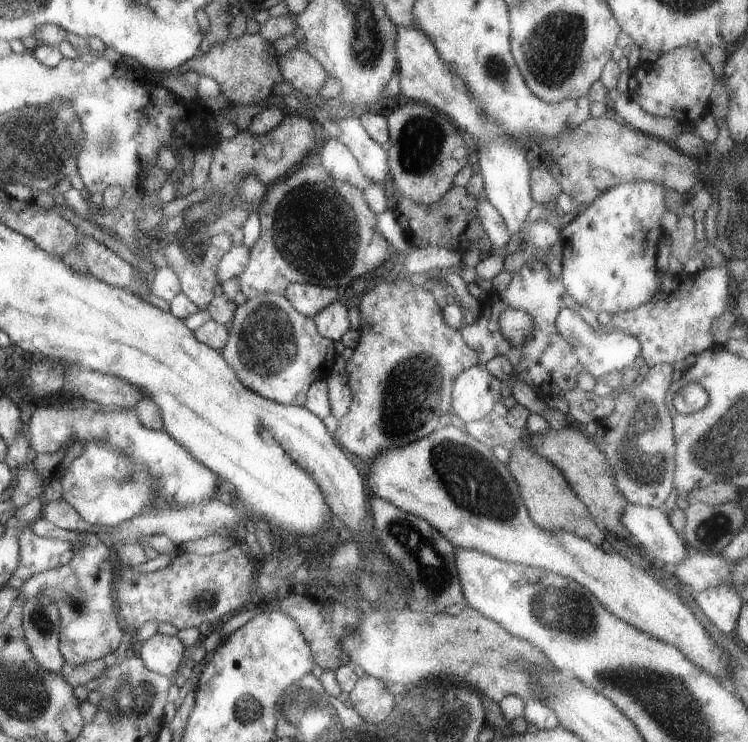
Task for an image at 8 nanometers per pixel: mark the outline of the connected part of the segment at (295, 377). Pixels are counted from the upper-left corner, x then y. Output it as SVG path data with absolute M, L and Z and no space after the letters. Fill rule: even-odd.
M263 293L248 298L243 304L236 306L227 327L225 344L219 349L223 360L233 369L239 382L246 389L267 400L282 405L303 407L309 385L332 370L336 355L334 342L322 337L316 331L313 319L299 314L283 295Z

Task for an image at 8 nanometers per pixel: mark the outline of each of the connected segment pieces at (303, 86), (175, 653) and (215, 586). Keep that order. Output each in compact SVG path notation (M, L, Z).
M297 47L279 56L278 67L282 80L308 97L317 94L328 75L311 55Z
M153 633L136 645L135 652L147 670L171 678L187 650L176 636Z
M233 544L225 550L214 552L210 555L198 555L195 553L181 553L177 555L167 566L138 573L130 567L119 566L114 573L113 594L116 603L116 616L125 620L127 627L137 630L145 621L154 620L158 623L172 624L177 630L198 627L201 622L215 622L223 618L229 612L235 612L241 604L249 600L249 596L255 593L253 568L250 556L242 544Z

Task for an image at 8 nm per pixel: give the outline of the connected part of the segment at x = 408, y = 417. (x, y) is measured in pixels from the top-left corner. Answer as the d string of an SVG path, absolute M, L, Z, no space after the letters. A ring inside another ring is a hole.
M391 278L391 280L385 282L385 284L375 284L374 288L371 288L369 292L363 294L361 298L355 298L355 301L360 318L360 326L358 327L360 330L360 337L358 343L353 348L353 354L346 360L343 370L343 373L347 375L348 387L352 394L351 404L347 412L341 416L341 418L338 418L338 425L334 430L333 437L337 444L347 452L363 470L363 466L368 466L370 460L382 450L388 449L391 446L396 447L408 442L413 442L437 429L439 427L439 416L451 410L450 392L454 378L466 368L477 365L479 362L477 353L463 342L460 331L451 329L443 323L443 319L440 316L440 308L435 302L433 295L429 291L426 291L421 285L410 284L402 279Z

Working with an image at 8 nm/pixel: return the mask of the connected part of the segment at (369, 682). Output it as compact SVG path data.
M365 674L357 679L347 696L353 710L369 724L380 723L395 706L393 695L387 691L387 686Z

